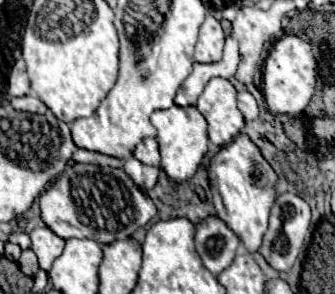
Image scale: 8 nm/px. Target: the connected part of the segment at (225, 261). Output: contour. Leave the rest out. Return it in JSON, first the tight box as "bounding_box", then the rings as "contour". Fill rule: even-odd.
{"bounding_box":[195,217,241,275],"contour":[[[207,217],[197,225],[195,247],[205,267],[213,271],[213,275],[219,275],[231,265],[239,245],[241,239],[219,217]]]}

